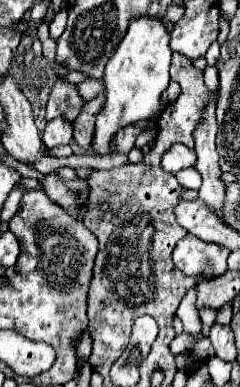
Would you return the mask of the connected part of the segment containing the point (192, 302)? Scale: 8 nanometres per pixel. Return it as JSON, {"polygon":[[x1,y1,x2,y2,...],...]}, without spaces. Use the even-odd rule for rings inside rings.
{"polygon":[[202,277,198,279,196,285,186,293,176,312,182,321,184,331,194,337,198,337,202,329,201,320,196,308,197,285,205,280]]}

